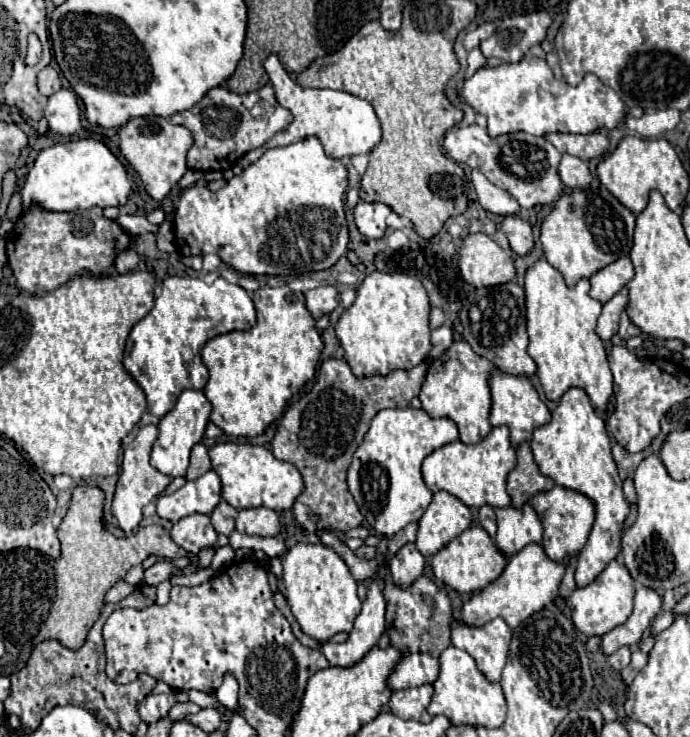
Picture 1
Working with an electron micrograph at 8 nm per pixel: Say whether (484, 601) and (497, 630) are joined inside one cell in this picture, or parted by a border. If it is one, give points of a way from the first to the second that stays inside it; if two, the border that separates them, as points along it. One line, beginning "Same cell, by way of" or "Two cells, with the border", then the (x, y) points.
Two cells, with the border (454, 617), (458, 617), (461, 622), (471, 626), (482, 626), (494, 619), (503, 619), (507, 622), (507, 626), (512, 629)

